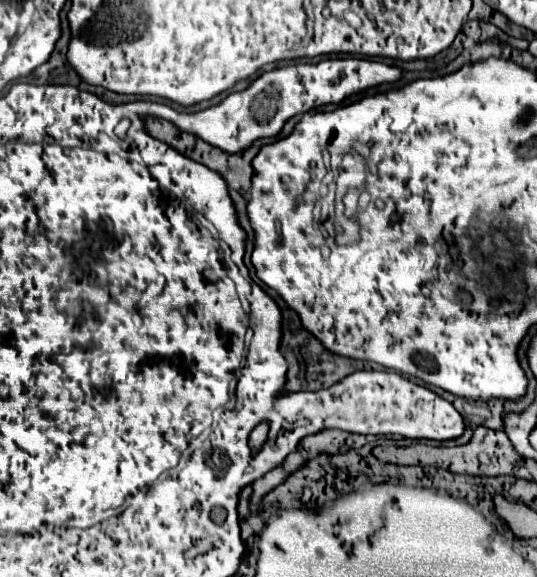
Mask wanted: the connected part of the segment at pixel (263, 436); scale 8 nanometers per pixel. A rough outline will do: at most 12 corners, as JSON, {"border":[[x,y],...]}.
{"border":[[261,422],[249,436],[251,450],[259,452],[267,440],[269,424]]}

